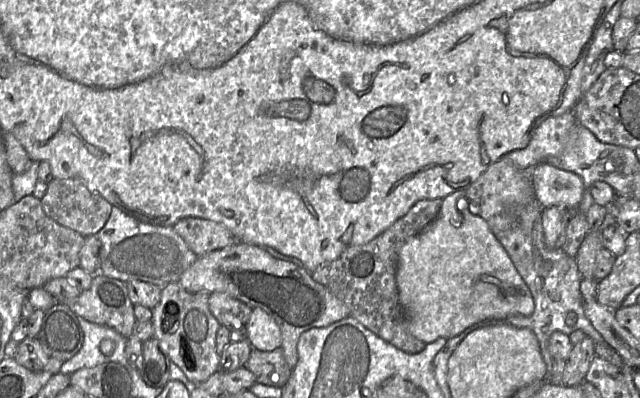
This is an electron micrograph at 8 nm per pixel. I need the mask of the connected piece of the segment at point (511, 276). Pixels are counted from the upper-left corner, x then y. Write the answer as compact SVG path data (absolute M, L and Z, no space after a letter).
M465 190L448 195L442 199L436 219L399 251L396 271L399 303L409 332L426 344L438 338L453 338L485 320L506 319L513 315L530 316L534 312L535 302L529 287L487 222L473 209Z

